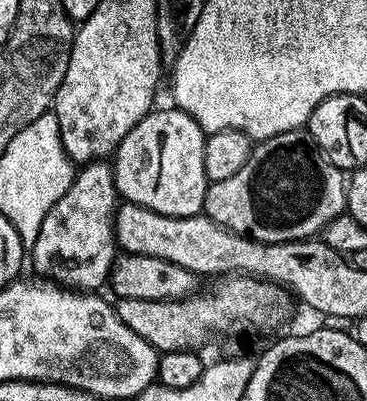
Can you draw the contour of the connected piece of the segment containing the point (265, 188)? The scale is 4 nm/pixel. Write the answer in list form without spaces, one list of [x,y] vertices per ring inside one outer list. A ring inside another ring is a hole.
[[[296,129],[295,131],[283,131],[283,135],[275,135],[266,141],[256,142],[251,151],[251,155],[247,159],[247,163],[243,163],[243,167],[239,167],[239,171],[235,171],[235,175],[231,175],[231,179],[219,179],[212,182],[205,196],[204,216],[211,218],[215,223],[219,223],[224,229],[231,230],[232,233],[242,233],[244,237],[249,237],[253,241],[262,241],[263,243],[283,243],[284,241],[304,241],[313,239],[318,236],[327,226],[342,216],[346,212],[345,192],[347,177],[342,170],[336,169],[325,158],[325,152],[315,143],[315,139],[305,129]]]

